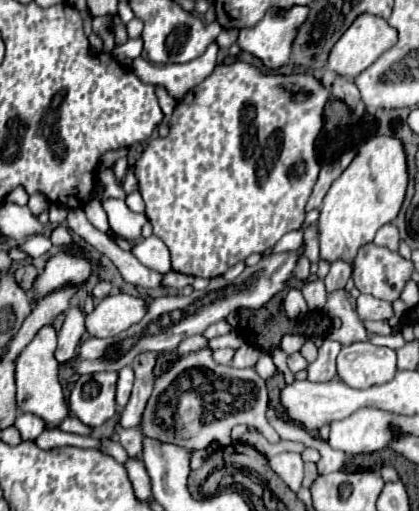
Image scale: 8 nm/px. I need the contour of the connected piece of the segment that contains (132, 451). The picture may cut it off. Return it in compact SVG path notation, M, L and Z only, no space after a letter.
M201 349L183 355L169 371L157 377L139 429L123 429L121 425L115 425L115 433L119 435L119 443L129 457L141 457L143 435L165 443L175 443L191 451L205 449L211 443L225 447L231 443L231 429L239 425L239 421L261 431L263 435L269 435L271 443L277 443L279 435L273 427L269 429L265 419L267 399L267 393L245 393L245 369L217 365L211 357L211 349Z

